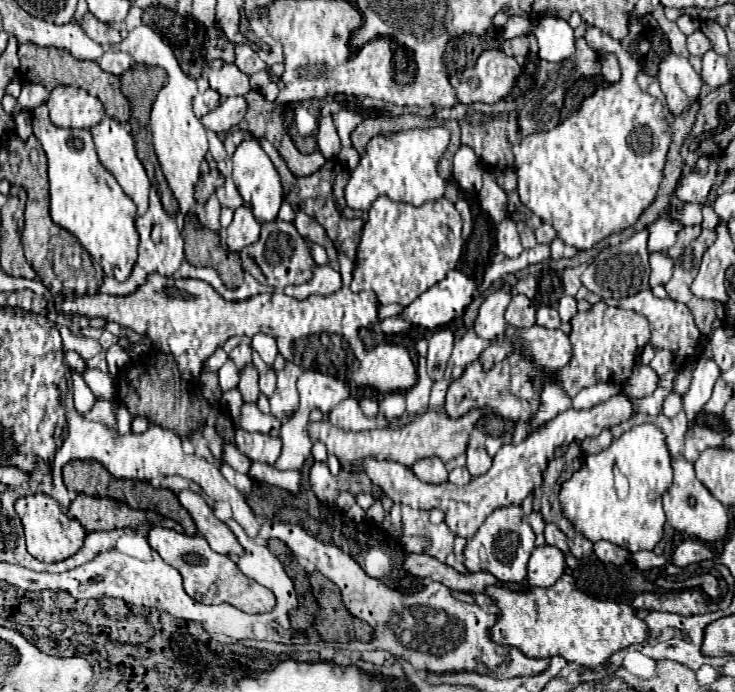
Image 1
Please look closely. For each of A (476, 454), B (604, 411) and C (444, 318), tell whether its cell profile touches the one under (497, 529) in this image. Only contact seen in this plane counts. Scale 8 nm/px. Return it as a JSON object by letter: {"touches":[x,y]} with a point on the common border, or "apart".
{"A":"apart","B":{"touches":[489,515]},"C":"apart"}

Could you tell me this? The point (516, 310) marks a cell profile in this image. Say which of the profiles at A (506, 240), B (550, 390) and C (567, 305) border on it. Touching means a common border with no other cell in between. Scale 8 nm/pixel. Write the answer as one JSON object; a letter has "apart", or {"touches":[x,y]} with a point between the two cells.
{"A":"apart","B":"apart","C":"apart"}

